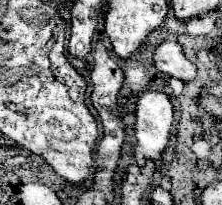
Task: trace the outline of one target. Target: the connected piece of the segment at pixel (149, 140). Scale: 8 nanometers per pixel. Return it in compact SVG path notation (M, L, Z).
M146 91L136 103L136 159L158 161L168 147L174 125L174 105L158 91Z

